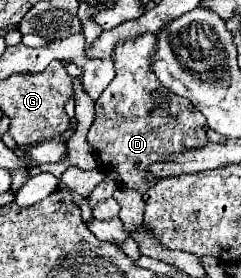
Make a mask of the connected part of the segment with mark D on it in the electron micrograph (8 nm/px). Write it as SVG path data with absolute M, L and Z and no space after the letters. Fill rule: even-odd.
M150 32L120 40L116 44L112 54L116 78L96 100L96 116L100 118L94 120L88 132L88 142L96 152L100 170L106 176L116 176L120 186L138 190L140 194L152 186L148 180L144 180L144 172L152 160L208 144L204 114L196 110L188 100L168 92L156 80L156 76L148 72L148 56L152 54L152 44L156 44L156 36Z

